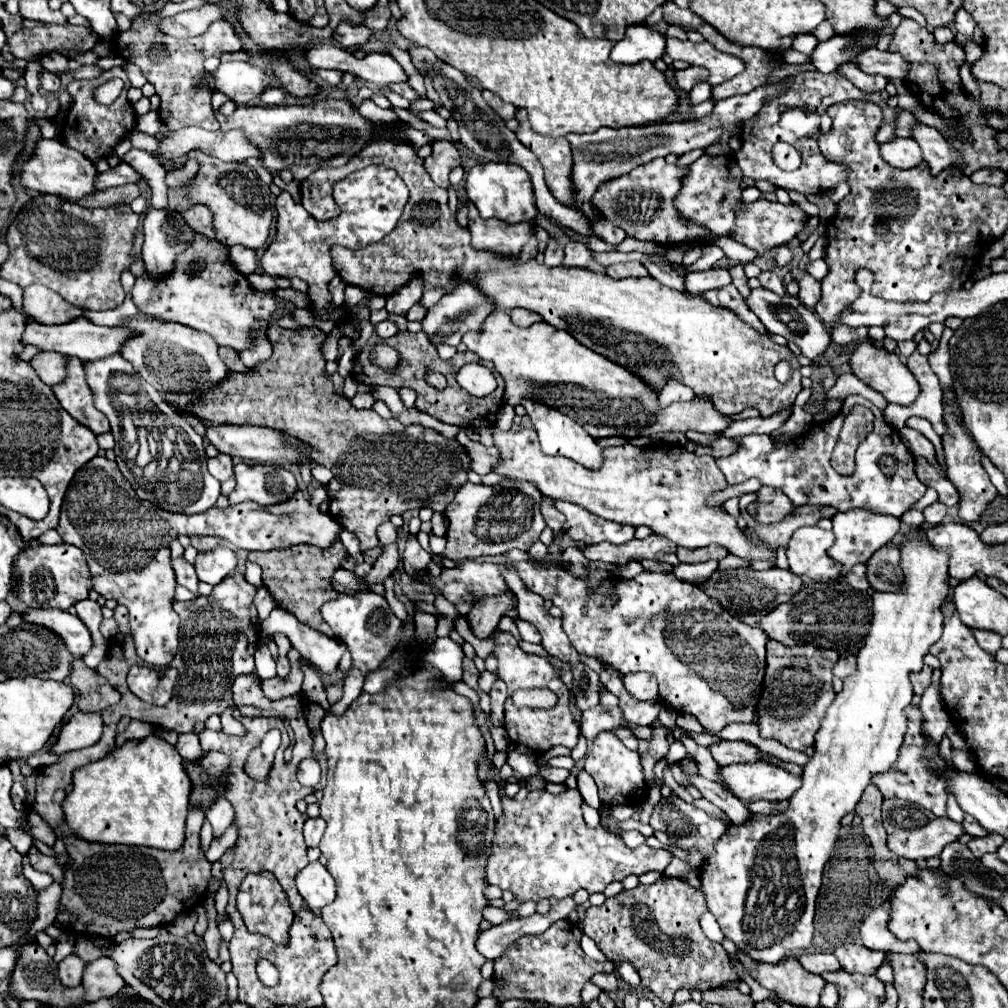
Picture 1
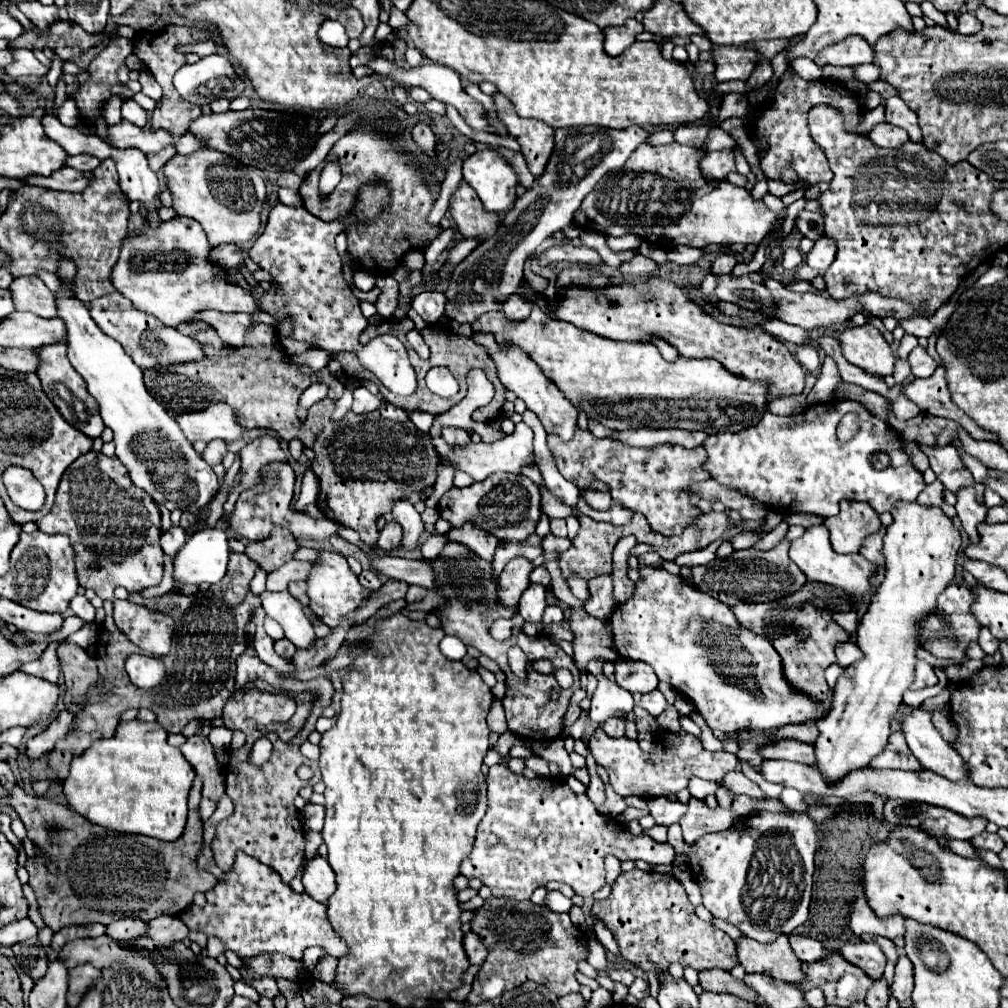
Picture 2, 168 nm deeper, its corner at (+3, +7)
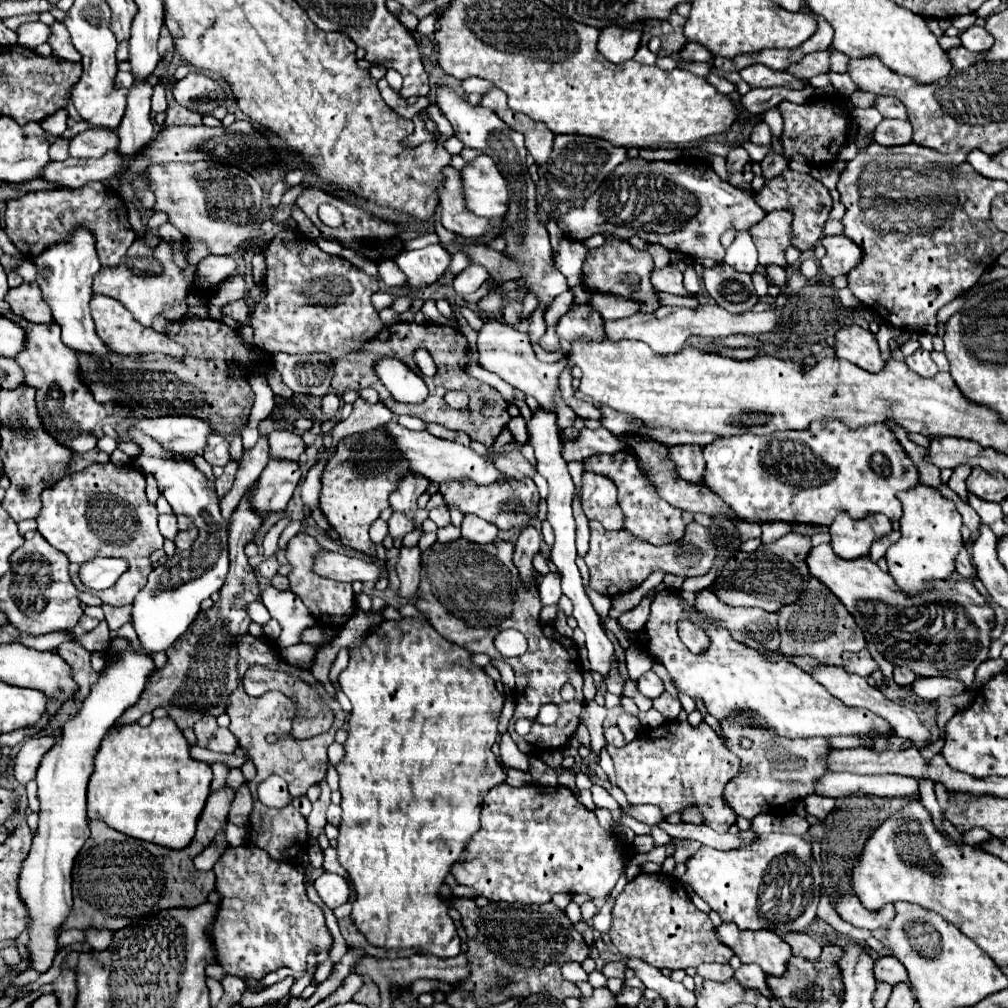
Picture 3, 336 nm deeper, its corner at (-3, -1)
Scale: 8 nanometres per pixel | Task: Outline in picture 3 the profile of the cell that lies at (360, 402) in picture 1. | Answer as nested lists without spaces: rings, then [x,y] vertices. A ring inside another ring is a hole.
[[[358,397],[354,401],[352,415],[348,419],[340,421],[332,429],[332,437],[334,437],[334,441],[340,441],[342,437],[352,435],[352,433],[364,433],[370,429],[378,429],[380,425],[386,425],[390,419],[392,419],[392,411],[386,405],[382,405],[382,403],[372,405]]]

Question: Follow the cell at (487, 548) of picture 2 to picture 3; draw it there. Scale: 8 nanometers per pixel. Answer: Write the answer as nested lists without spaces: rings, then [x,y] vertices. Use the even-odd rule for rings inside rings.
[[[470,515],[462,521],[462,537],[478,545],[490,545],[498,541],[498,527],[482,521],[480,517]]]

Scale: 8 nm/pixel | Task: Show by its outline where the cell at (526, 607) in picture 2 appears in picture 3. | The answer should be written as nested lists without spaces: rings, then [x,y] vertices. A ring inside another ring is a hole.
[[[548,573],[544,575],[542,583],[538,585],[538,593],[540,593],[540,603],[544,607],[548,605],[556,605],[560,595],[562,595],[562,589],[558,585],[558,573]]]

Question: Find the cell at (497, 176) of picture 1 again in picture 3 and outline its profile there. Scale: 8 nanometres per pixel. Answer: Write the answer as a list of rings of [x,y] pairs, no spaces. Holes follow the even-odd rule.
[[[478,155],[462,169],[464,197],[470,211],[478,217],[504,217],[508,213],[508,187],[506,179],[494,165],[492,157]]]

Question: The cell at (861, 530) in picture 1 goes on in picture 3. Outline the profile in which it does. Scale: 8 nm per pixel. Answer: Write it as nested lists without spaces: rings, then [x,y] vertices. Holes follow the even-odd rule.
[[[840,513],[830,525],[832,549],[842,559],[858,559],[870,551],[874,539],[892,531],[890,521],[880,515],[868,515],[864,519],[852,519],[848,513]]]

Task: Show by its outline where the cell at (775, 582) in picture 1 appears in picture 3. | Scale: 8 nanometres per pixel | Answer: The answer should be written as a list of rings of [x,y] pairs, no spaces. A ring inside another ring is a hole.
[[[788,533],[770,545],[760,545],[754,553],[736,551],[724,569],[718,573],[710,591],[726,605],[760,607],[764,611],[778,611],[784,605],[798,601],[806,591],[810,573],[806,569],[806,553],[810,551],[810,537]]]

